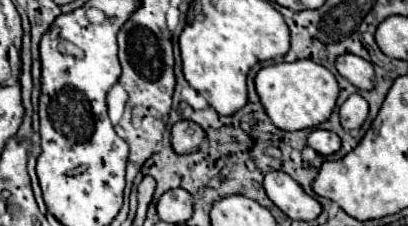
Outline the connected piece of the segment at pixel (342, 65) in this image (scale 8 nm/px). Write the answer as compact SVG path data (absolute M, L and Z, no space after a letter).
M340 54L336 58L336 70L358 90L370 90L372 88L372 78L374 78L374 68L368 60L356 56L356 54Z

